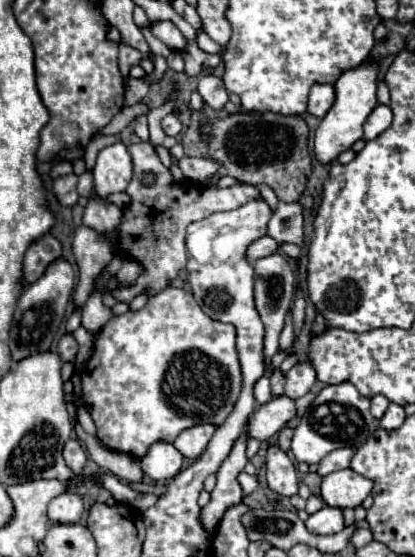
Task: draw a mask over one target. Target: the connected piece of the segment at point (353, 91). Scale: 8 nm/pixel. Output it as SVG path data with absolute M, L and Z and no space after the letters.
M367 60L357 68L345 70L335 82L335 102L331 110L323 116L315 132L315 156L319 162L333 162L343 150L349 150L351 144L363 136L363 122L377 106L377 74L379 62Z

